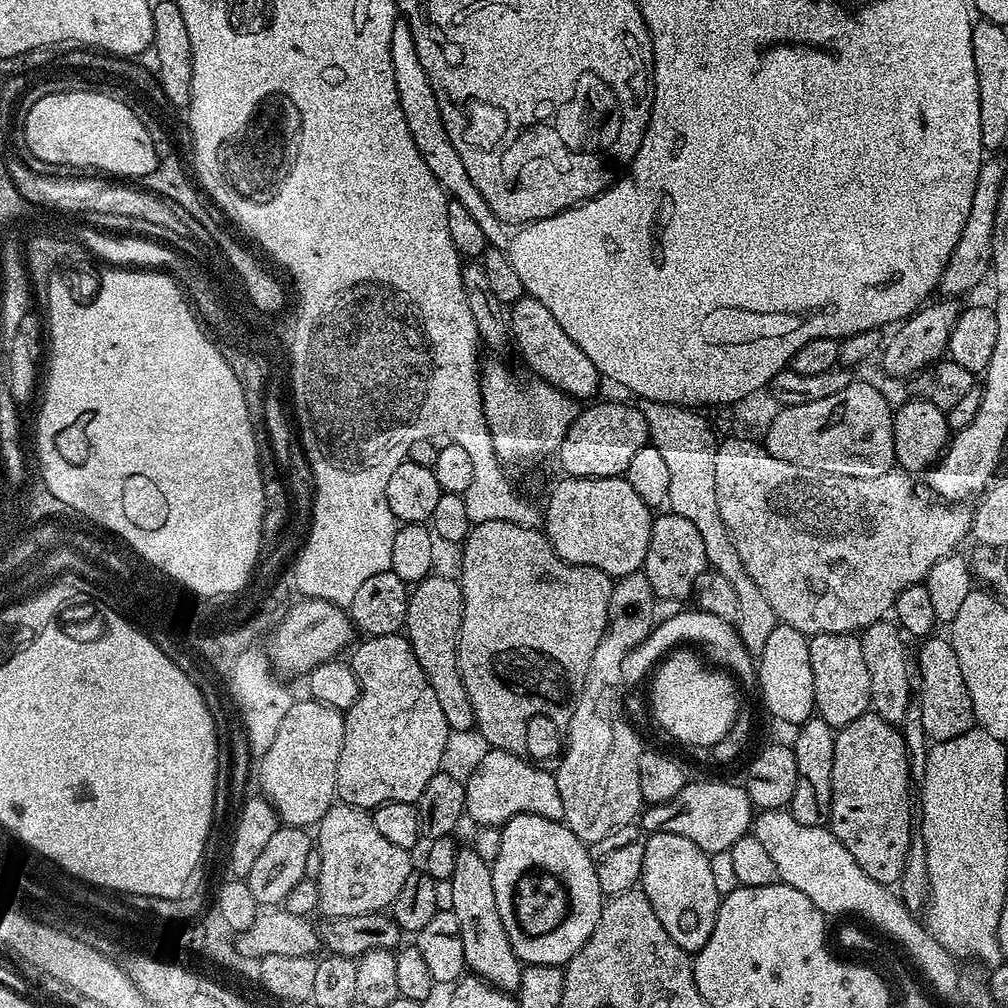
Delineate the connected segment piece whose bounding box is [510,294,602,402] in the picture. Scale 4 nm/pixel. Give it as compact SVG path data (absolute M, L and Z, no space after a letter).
M525 294L517 304L510 308L510 340L520 351L520 356L533 368L535 375L539 379L552 384L558 390L562 390L568 396L576 397L577 401L584 402L587 396L592 396L602 385L602 377L599 370L578 350L578 346L558 326L558 321L554 319L554 314L542 306L532 296Z

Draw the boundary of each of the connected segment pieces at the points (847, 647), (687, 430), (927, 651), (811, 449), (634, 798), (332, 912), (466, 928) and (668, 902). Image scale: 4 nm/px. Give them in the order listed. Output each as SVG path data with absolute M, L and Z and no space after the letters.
M846 632L818 634L808 641L810 650L810 670L814 670L815 711L819 719L825 720L832 729L844 728L854 718L869 711L870 674L862 659L862 646L855 635Z
M648 402L643 405L642 411L648 423L651 447L662 454L670 470L667 507L687 518L698 534L702 534L709 569L715 575L726 578L726 582L734 586L734 594L738 594L738 616L776 616L770 602L766 602L766 594L762 594L762 590L754 586L754 578L746 574L742 558L738 558L738 550L734 550L734 542L726 530L726 522L722 522L722 514L718 514L718 498L714 490L714 454L718 436L712 425L699 411L685 408L682 404Z
M933 634L923 641L920 648L920 680L918 676L918 701L922 710L922 723L929 741L958 738L974 726L970 690L962 679L962 669L954 654L951 639L944 640L939 634Z
M856 378L846 386L846 390L838 390L838 394L830 394L830 398L821 398L819 402L806 402L802 406L781 407L774 422L770 422L765 430L762 443L767 452L774 454L774 458L782 458L782 462L790 462L794 466L846 478L878 478L878 474L886 474L897 467L893 411L893 405L888 405L887 398L874 385Z
M643 571L619 577L613 583L608 625L602 634L602 642L598 642L598 650L594 650L594 658L590 658L590 670L586 674L584 689L578 698L574 714L566 725L566 747L555 765L557 768L554 768L558 794L562 794L563 823L589 846L598 842L598 838L606 838L606 834L633 823L644 804L642 786L638 786L638 758L642 745L631 722L624 717L624 661L628 659L628 653L633 652L656 627L658 615L656 616L654 602L656 603L655 592Z
M336 802L330 810L326 810L314 832L314 850L322 854L322 870L314 879L318 886L318 912L324 918L379 913L391 909L394 898L398 898L398 890L402 890L406 878L410 878L414 870L414 864L408 857L411 856L409 849L393 846L386 837L378 834L371 815L365 809L355 808L353 804Z
M470 846L461 847L458 866L454 866L450 887L452 887L450 910L458 918L467 971L506 993L515 993L516 987L520 985L522 965L510 946L506 926L502 926L498 902L494 902L491 863L478 858L478 854Z
M653 832L646 839L646 858L642 858L642 874L639 887L646 894L650 906L654 906L654 914L658 914L658 922L662 922L662 930L674 938L678 946L689 954L700 951L714 930L716 915L722 899L720 891L714 886L714 874L710 870L709 853L704 852L690 838L682 838L682 834L666 834Z

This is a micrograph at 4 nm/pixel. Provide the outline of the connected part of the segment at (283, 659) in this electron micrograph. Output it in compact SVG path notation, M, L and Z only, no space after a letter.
M300 598L297 601L296 605L287 609L290 620L284 622L274 640L274 658L290 676L307 675L323 661L335 659L354 633L351 617L341 605L311 598Z

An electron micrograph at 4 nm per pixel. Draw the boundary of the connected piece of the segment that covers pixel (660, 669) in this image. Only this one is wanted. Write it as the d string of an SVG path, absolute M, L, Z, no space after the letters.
M672 650L661 659L651 673L652 680L652 716L660 723L660 728L668 736L673 736L680 744L689 744L692 748L711 749L726 730L734 726L736 715L742 711L738 685L722 668L713 666L703 655L692 650Z

